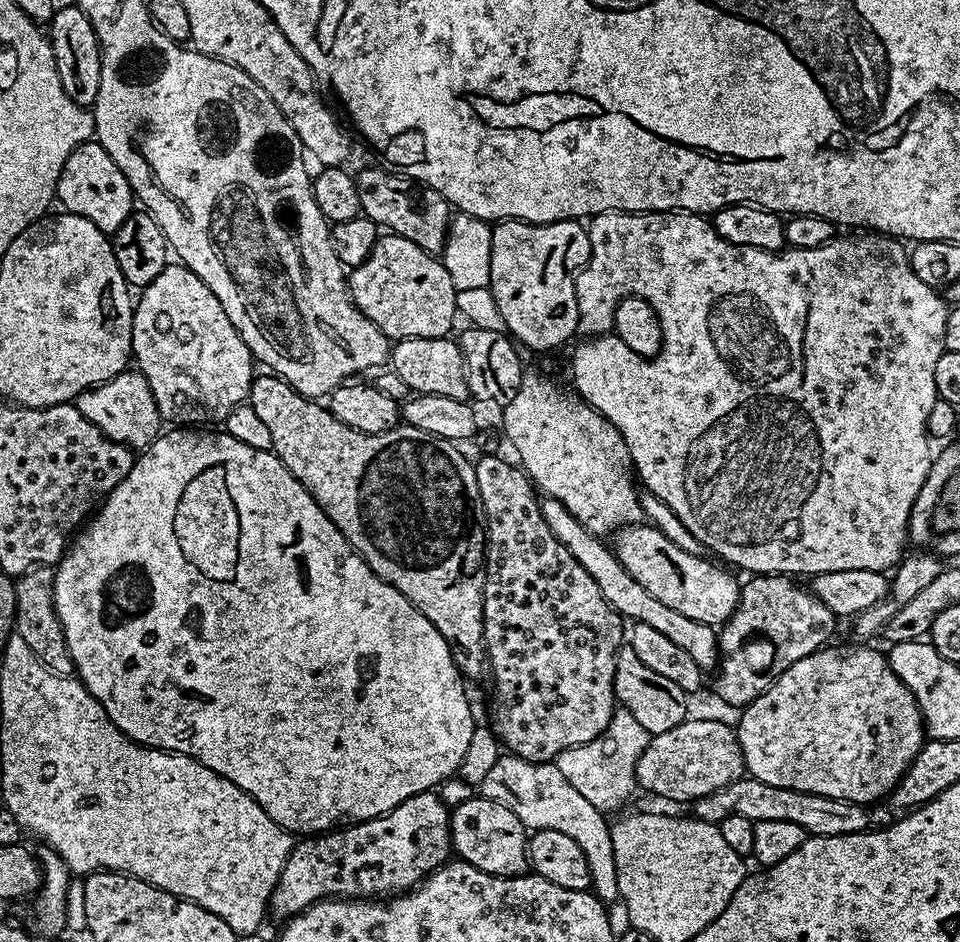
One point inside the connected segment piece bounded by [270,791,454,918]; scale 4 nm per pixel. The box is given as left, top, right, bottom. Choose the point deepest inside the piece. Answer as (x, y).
(388, 855)

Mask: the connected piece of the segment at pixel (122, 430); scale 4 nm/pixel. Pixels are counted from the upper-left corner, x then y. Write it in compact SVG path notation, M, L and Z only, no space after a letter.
M139 370L122 371L103 384L85 388L74 403L80 413L94 422L94 426L98 426L109 438L117 440L119 444L126 444L133 450L147 449L161 435L162 421L154 402L154 394L147 378Z

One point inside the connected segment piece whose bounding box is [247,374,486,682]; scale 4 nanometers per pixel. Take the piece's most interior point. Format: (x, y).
(407, 502)

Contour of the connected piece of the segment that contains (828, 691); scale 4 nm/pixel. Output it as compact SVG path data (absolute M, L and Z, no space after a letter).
M825 646L818 652L811 652L806 658L798 658L794 666L790 666L777 680L759 696L743 709L740 716L740 724L735 725L736 737L742 750L744 767L747 775L758 782L766 782L770 786L782 786L795 792L809 792L835 800L849 800L855 804L875 805L877 802L889 795L896 783L906 774L910 762L918 754L920 747L924 745L926 733L924 720L920 717L920 707L910 694L910 690L903 684L894 670L888 664L887 655L876 648L832 648Z

